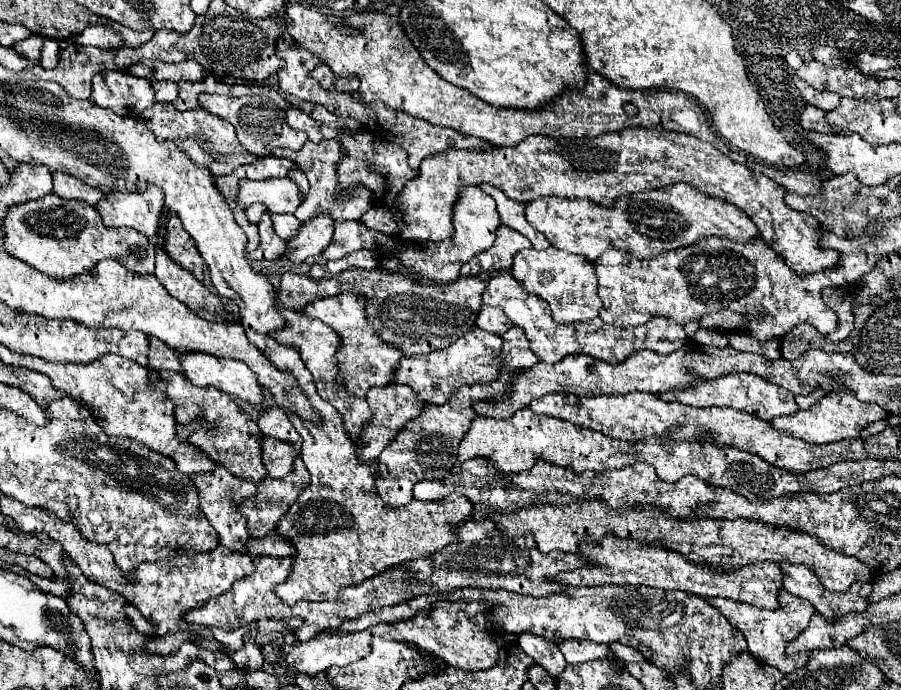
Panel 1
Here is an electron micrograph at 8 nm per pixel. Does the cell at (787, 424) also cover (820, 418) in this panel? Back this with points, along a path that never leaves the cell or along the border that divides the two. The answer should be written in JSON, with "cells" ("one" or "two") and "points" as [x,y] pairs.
{"cells":"one","points":[[805,427]]}

